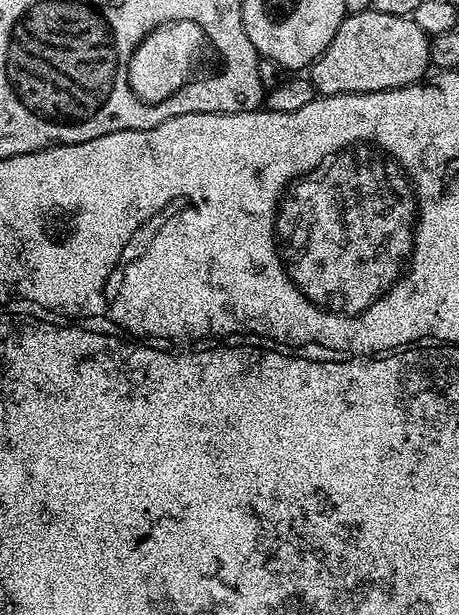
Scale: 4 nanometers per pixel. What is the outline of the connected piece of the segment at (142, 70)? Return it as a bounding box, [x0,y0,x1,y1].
[128,20,206,102]

